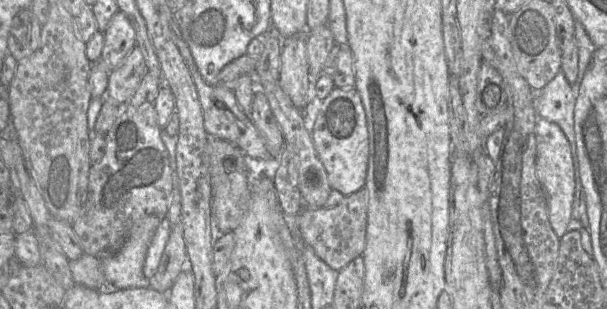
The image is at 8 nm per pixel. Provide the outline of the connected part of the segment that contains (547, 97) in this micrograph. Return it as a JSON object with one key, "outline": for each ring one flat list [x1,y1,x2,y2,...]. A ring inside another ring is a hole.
{"outline":[[562,69,541,90,534,90,535,108,538,119,543,118,554,122,565,133,571,145,571,152,577,151,574,111,576,104,576,92,568,82]]}

